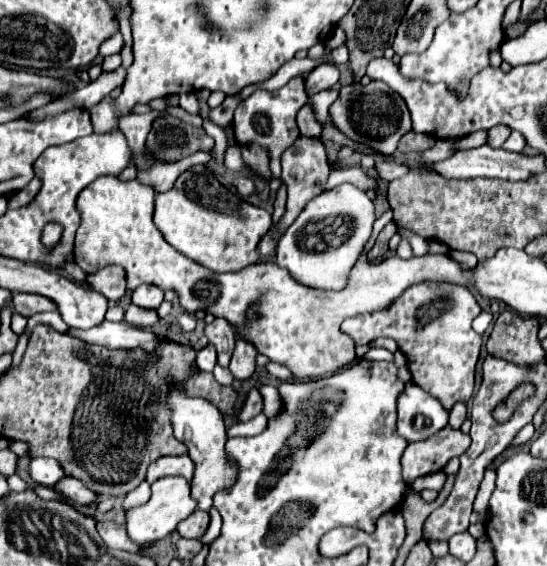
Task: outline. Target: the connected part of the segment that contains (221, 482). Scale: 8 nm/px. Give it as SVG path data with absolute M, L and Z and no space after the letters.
M172 390L168 402L172 408L172 426L174 436L188 446L188 456L194 460L194 480L192 480L192 498L198 502L200 510L210 510L212 496L236 480L236 470L228 464L224 444L226 444L226 426L220 410L204 398L188 398L182 390Z

